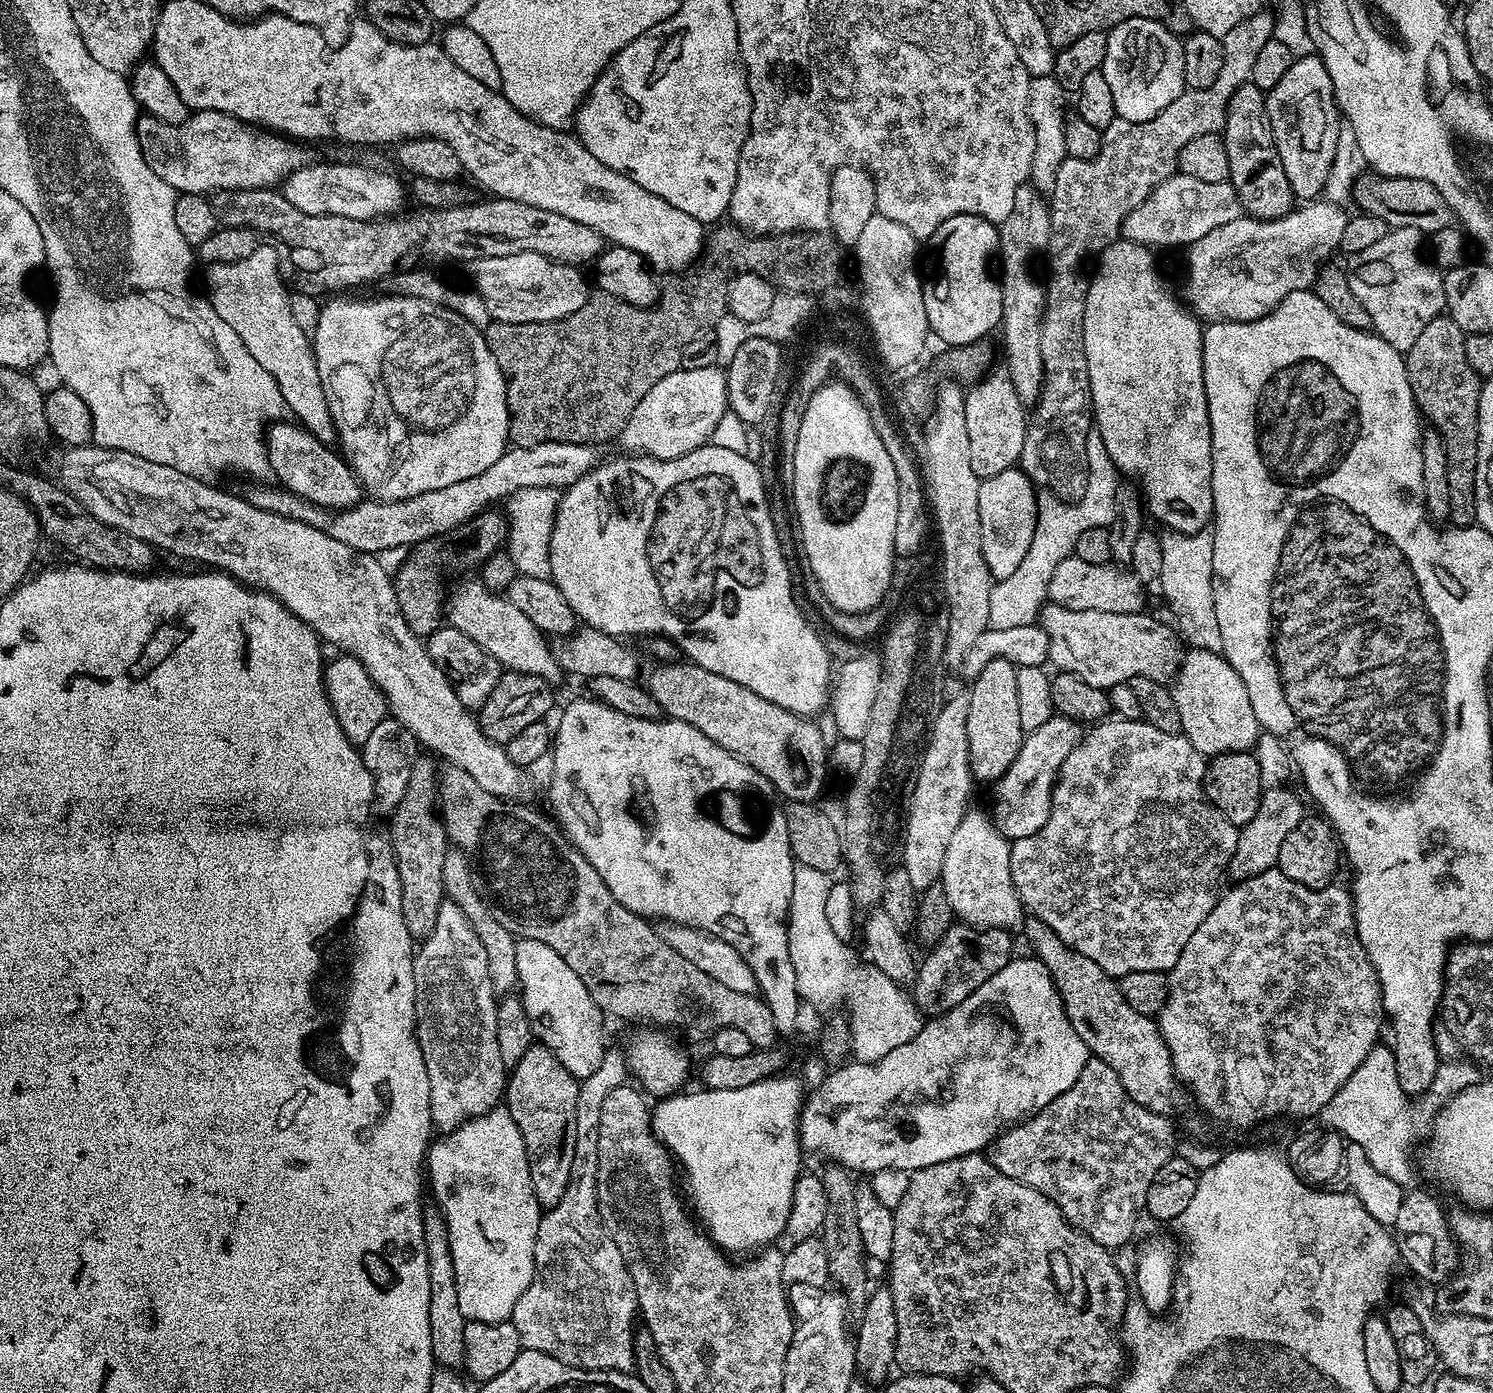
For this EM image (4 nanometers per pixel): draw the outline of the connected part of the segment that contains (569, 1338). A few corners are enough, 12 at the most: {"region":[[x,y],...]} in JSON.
{"region":[[623,1051],[580,1081],[574,1162],[511,1324],[524,1348],[633,1371],[634,1282],[600,1217],[598,1118]]}

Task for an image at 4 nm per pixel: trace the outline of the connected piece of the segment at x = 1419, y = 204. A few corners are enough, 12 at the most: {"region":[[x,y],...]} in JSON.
{"region":[[1365,171],[1351,203],[1389,229],[1431,234],[1454,220],[1422,178]]}

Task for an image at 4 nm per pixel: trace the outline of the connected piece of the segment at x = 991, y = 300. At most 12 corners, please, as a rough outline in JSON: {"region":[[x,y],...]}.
{"region":[[946,218],[926,241],[928,331],[952,348],[1001,327],[1000,230]]}

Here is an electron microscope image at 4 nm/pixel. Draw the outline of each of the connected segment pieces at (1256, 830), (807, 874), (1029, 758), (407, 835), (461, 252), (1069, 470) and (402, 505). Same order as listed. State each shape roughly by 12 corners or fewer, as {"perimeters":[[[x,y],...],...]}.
{"perimeters":[[[1281,786],[1261,791],[1239,829],[1233,881],[1276,867],[1286,834],[1306,815]],[[794,870],[787,926],[805,1005],[843,1010],[851,1055],[918,1034],[901,985],[826,922],[834,880]],[[1054,714],[1025,735],[995,781],[993,824],[1008,841],[1050,818],[1062,762],[1084,734]],[[417,755],[386,827],[416,942],[446,902],[438,764]],[[283,191],[211,197],[323,297],[419,260],[533,252],[584,266],[604,237],[499,198],[355,220]],[[1271,11],[1225,36],[1211,86],[1119,118],[1050,193],[1044,385],[1018,466],[1069,502],[1093,435],[1084,263],[1223,133],[1274,39]],[[591,444],[512,446],[466,482],[339,514],[286,488],[246,499],[354,550],[447,537],[523,488],[569,488]]]}

